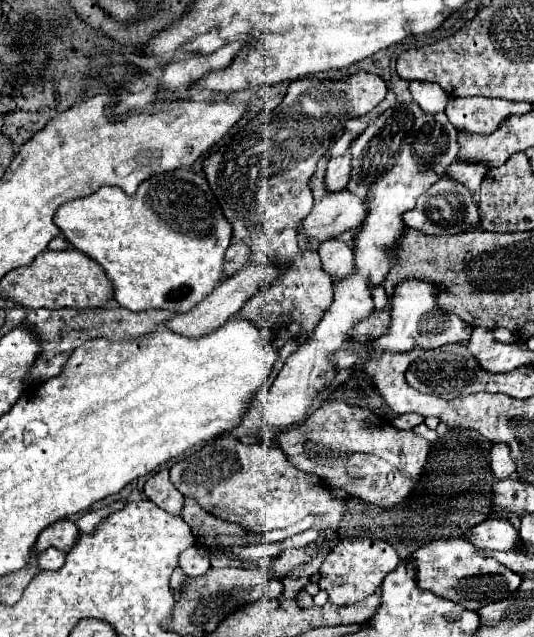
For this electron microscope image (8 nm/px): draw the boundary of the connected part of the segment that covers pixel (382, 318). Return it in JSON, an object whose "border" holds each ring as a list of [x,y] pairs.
{"border":[[[389,305],[383,309],[375,309],[371,317],[365,317],[363,321],[355,323],[355,331],[351,333],[351,337],[361,343],[369,343],[367,335],[373,335],[377,339],[387,331],[387,325],[389,325]]]}

